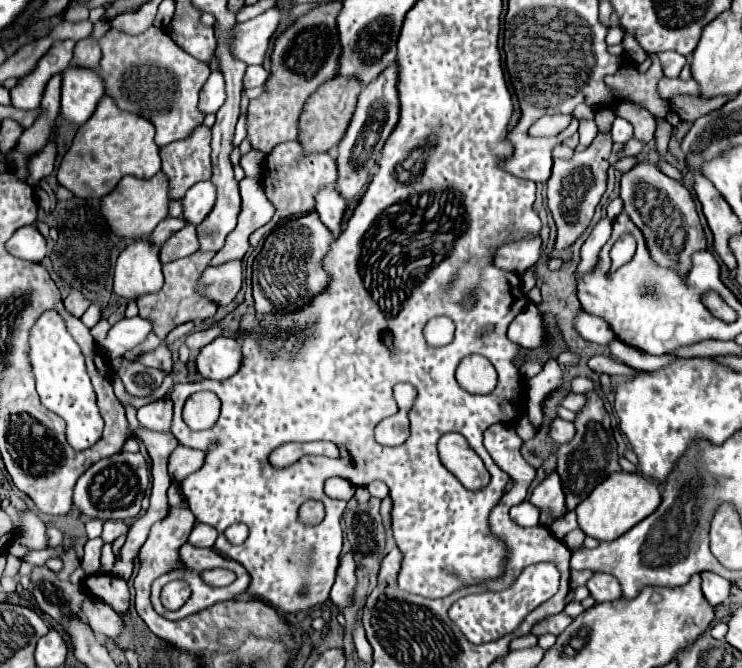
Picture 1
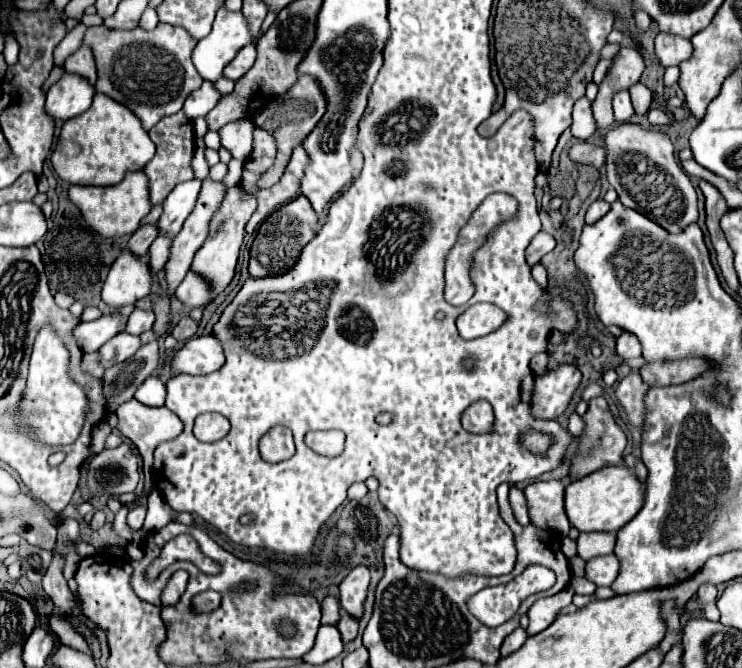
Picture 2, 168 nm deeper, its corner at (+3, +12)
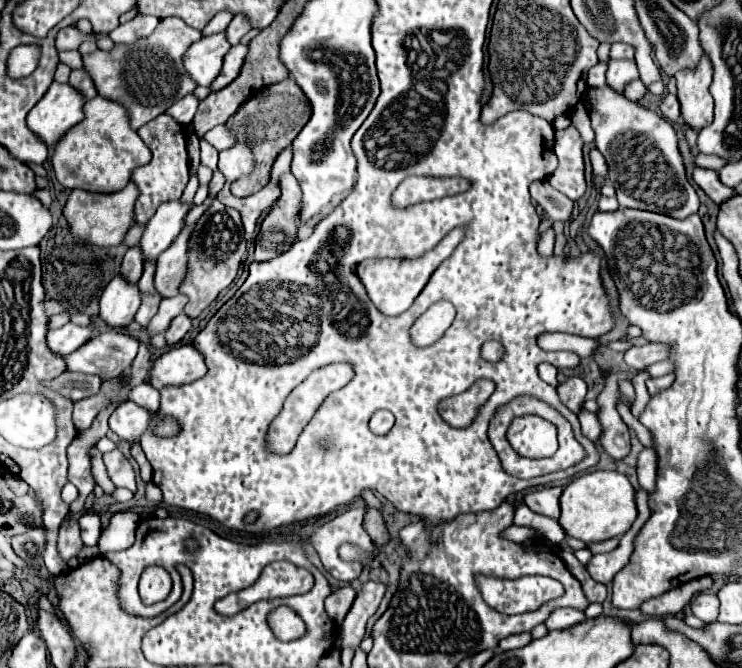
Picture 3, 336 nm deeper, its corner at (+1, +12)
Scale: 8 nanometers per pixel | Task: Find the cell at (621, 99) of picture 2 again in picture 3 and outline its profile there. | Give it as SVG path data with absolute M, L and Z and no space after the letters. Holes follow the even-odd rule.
M609 60L607 86L613 88L615 92L623 94L625 86L637 78L639 78L639 74L637 74L637 66L633 60Z

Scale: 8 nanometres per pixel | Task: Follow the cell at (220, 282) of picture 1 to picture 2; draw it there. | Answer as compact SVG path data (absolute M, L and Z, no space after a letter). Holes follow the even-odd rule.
M189 272L173 296L177 296L181 304L189 308L197 308L209 300L209 284L201 276L195 276L193 272Z

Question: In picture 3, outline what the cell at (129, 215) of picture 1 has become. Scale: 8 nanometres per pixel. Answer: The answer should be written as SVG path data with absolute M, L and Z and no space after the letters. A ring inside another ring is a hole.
M129 182L123 190L119 192L111 192L111 194L95 194L95 192L87 192L87 190L73 190L69 194L69 200L63 208L65 218L69 220L71 232L75 232L75 236L97 244L97 246L117 246L123 242L127 230L133 226L135 222L135 202L139 198L139 188Z

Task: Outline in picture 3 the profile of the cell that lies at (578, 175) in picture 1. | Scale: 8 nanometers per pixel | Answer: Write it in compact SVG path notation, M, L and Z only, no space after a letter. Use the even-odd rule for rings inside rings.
M613 44L611 46L611 58L613 60L633 60L633 48L629 44Z

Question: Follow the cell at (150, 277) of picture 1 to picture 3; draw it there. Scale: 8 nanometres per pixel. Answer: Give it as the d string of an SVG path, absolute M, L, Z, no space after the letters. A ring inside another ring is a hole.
M117 274L101 294L99 316L111 326L127 326L133 322L137 308L141 306L141 292L137 284L127 282Z

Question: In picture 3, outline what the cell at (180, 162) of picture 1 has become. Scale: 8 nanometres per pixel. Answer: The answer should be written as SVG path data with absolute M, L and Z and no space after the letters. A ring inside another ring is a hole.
M163 114L163 116L157 116L155 120L147 122L143 128L139 128L139 136L153 152L153 160L147 166L137 168L131 176L131 180L141 188L137 204L135 204L135 208L137 208L135 220L145 224L153 218L159 204L173 200L173 198L179 198L183 194L187 180L189 180L189 154L187 154L185 128L171 116Z

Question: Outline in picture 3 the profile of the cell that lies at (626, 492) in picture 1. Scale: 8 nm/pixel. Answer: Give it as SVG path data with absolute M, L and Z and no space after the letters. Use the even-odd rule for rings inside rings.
M589 472L575 478L561 494L561 518L559 524L567 536L583 542L601 542L613 536L623 536L637 518L635 490L625 474L621 472Z

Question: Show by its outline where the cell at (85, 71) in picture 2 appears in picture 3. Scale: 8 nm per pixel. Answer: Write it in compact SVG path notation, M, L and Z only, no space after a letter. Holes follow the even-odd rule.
M79 68L79 70L71 70L71 78L69 78L71 86L81 90L85 94L85 98L95 98L97 96L97 90L95 90L95 84L91 80L91 76L87 74L85 68Z

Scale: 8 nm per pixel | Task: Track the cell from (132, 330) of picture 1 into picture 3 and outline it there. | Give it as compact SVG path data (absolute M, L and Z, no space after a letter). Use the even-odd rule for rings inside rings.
M69 322L63 328L57 328L57 330L49 332L47 334L47 344L53 352L59 352L59 354L67 356L67 354L79 350L83 344L87 344L95 336L97 336L97 332L95 332L93 324L77 326L73 322Z

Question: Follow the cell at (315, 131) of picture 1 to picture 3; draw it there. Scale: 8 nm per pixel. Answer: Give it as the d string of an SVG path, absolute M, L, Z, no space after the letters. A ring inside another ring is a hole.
M287 78L279 84L267 86L257 96L251 96L239 108L239 112L235 112L235 116L231 116L231 120L227 120L227 124L237 132L237 140L249 140L251 148L255 148L255 158L257 158L255 172L237 180L235 186L231 186L231 192L235 196L251 196L253 192L259 192L269 182L271 168L273 168L273 162L277 160L279 152L295 140L295 136L307 124L309 116L311 116L311 104L309 104L307 96L303 94L303 90L297 86L297 82L293 78Z

